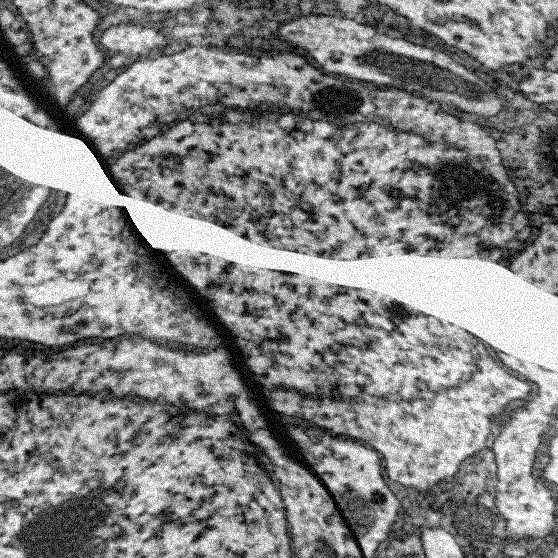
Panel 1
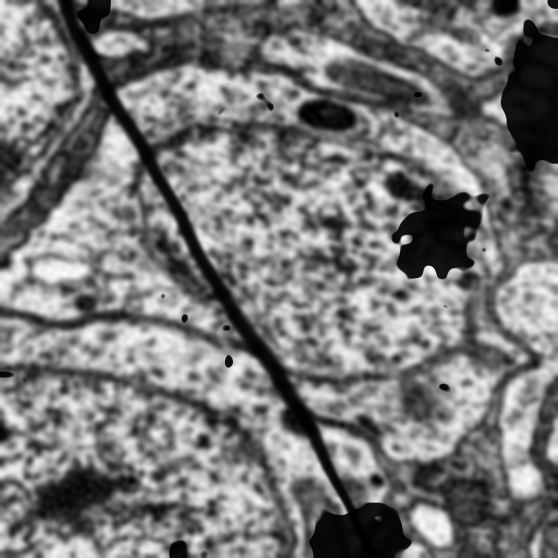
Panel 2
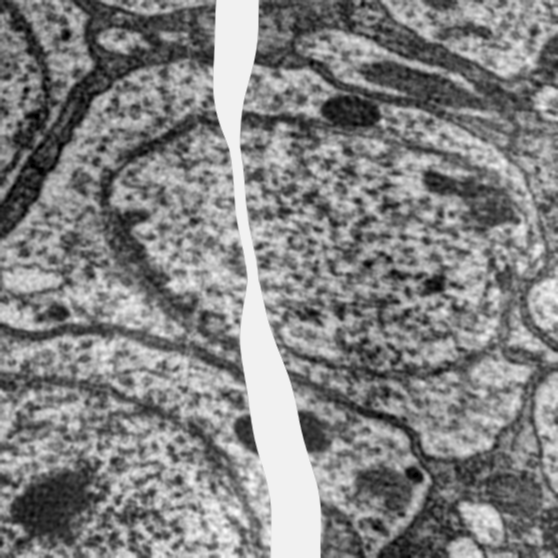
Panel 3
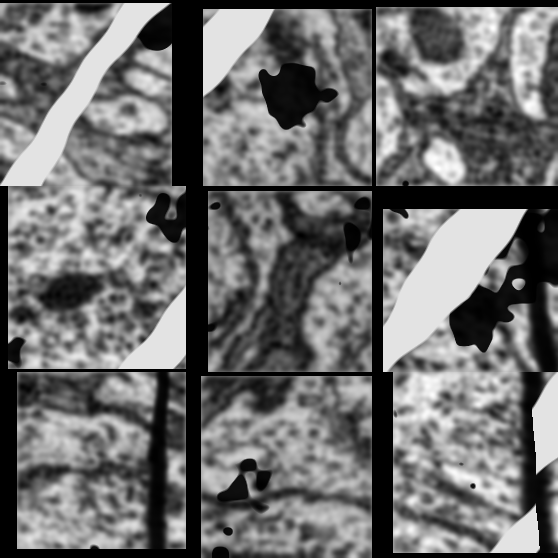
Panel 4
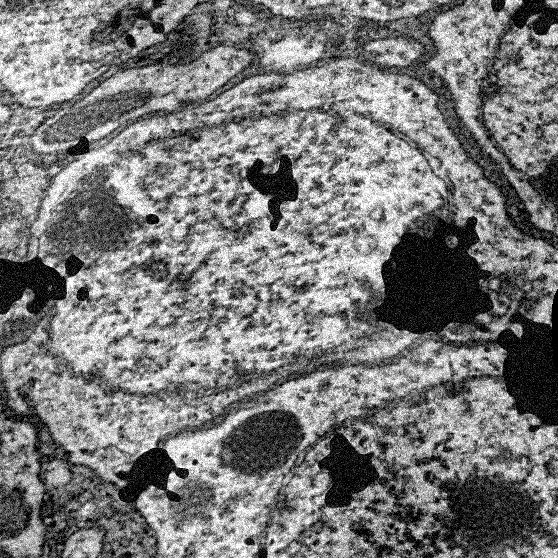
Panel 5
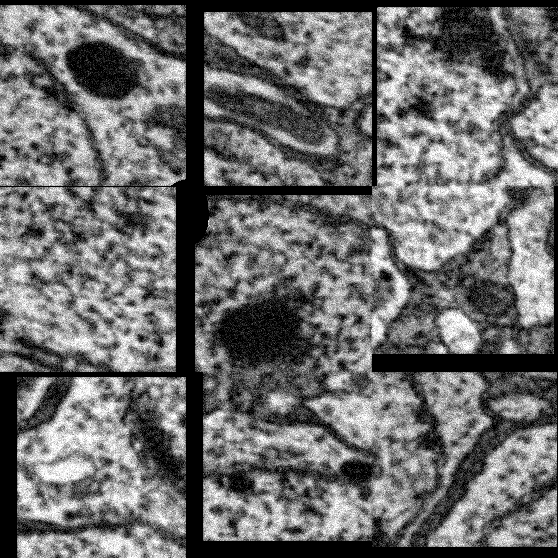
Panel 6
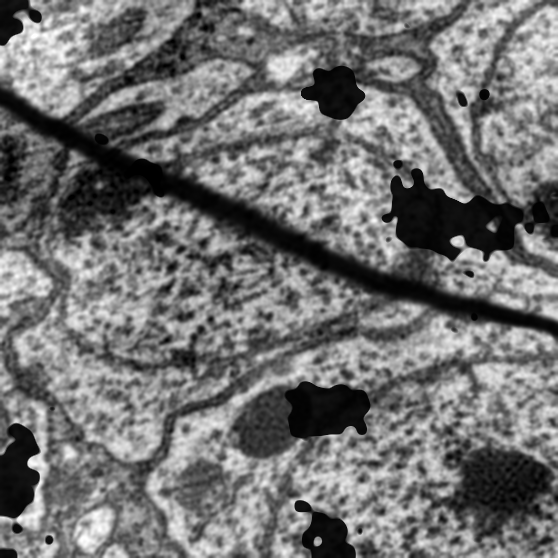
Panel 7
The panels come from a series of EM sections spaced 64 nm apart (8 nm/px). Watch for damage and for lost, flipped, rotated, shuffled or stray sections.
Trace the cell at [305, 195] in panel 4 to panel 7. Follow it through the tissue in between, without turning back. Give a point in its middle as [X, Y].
[395, 69]

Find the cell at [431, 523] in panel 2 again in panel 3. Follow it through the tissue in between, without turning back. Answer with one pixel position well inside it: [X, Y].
[484, 521]

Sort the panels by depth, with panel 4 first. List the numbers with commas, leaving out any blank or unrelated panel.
4, 2, 3, 1, 6, 7, 5

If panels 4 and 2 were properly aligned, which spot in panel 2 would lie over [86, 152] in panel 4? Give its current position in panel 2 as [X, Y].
[469, 142]

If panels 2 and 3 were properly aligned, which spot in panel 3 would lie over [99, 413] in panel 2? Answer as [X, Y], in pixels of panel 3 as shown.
[73, 420]

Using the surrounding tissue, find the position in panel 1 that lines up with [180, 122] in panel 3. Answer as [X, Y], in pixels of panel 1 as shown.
[181, 116]

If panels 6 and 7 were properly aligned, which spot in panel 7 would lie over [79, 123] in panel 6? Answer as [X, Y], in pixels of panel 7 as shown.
[296, 477]

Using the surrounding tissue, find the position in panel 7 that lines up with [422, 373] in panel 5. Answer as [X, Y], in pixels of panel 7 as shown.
[430, 352]

